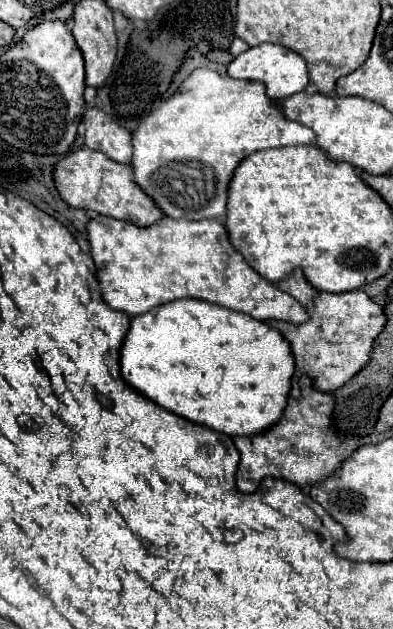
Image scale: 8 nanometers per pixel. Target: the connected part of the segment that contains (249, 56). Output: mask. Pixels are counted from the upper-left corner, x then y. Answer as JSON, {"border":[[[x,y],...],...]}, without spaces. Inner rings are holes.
{"border":[[[259,44],[259,46],[249,48],[247,52],[235,56],[231,60],[231,64],[227,66],[227,72],[231,78],[263,82],[267,86],[269,98],[273,98],[273,100],[285,100],[295,92],[307,90],[307,86],[309,86],[305,60],[299,54],[295,54],[293,50],[279,46],[279,44]]]}

